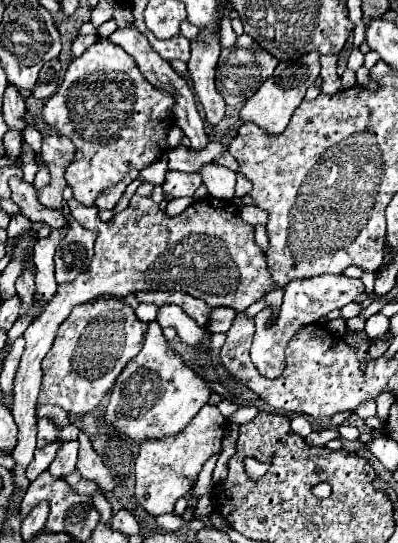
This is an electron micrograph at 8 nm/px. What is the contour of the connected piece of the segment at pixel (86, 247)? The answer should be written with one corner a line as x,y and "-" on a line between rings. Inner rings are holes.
63,200
63,212
70,224
68,232
64,234
62,242
56,248
56,284
64,284
68,280
74,280
84,268
88,268
88,260
92,260
92,248
96,234
80,226
70,214
66,200

